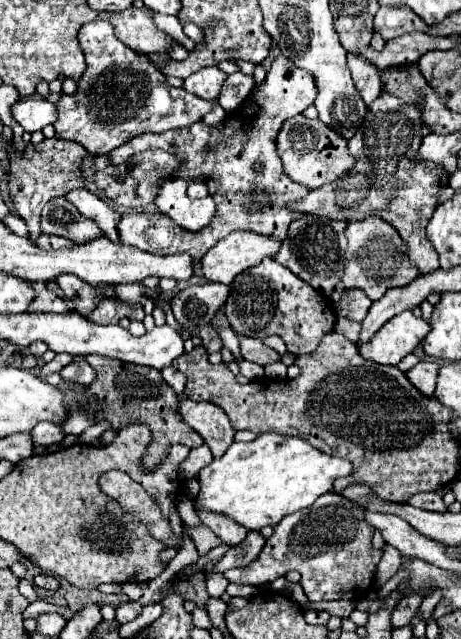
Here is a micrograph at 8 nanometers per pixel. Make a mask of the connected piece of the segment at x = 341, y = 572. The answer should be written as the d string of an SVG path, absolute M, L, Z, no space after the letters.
M330 492L322 494L310 508L284 516L264 544L258 560L246 568L226 570L226 578L236 584L262 586L274 582L290 570L300 572L300 586L310 602L320 600L352 600L366 598L374 584L374 572L382 558L382 550L372 548L374 528L366 524L364 508L348 498Z

